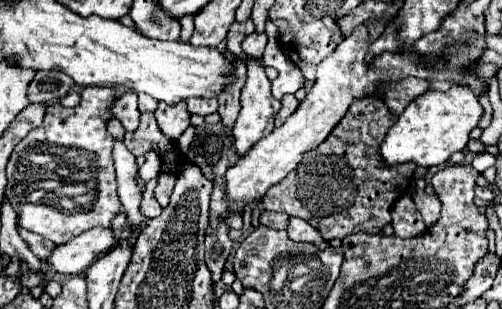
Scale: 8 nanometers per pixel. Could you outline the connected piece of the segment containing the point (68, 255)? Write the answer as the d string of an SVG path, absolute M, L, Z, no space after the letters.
M93 228L85 234L71 238L65 244L55 246L55 250L47 258L47 262L59 274L67 274L67 276L83 274L87 270L87 266L91 266L91 262L95 262L101 254L111 250L115 244L117 242L115 242L111 230Z

